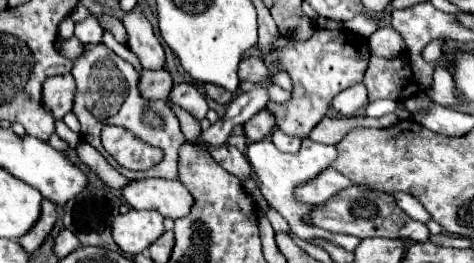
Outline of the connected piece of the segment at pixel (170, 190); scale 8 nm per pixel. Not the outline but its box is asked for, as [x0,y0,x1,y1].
[122,179,194,219]

